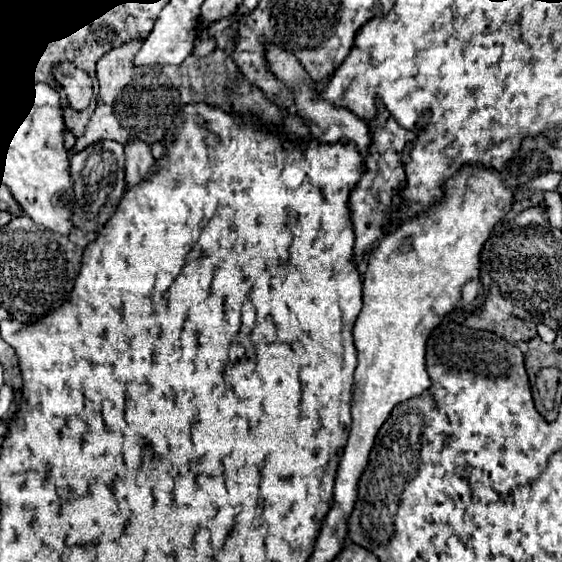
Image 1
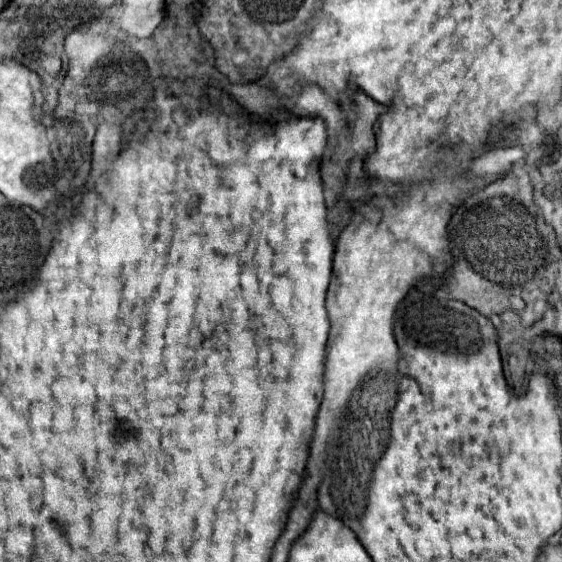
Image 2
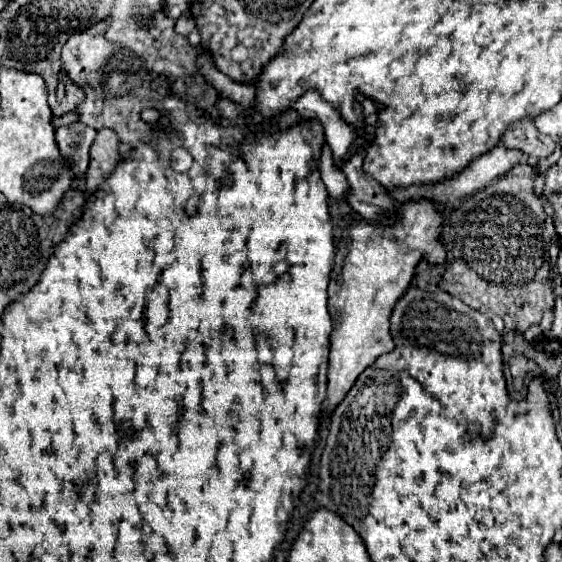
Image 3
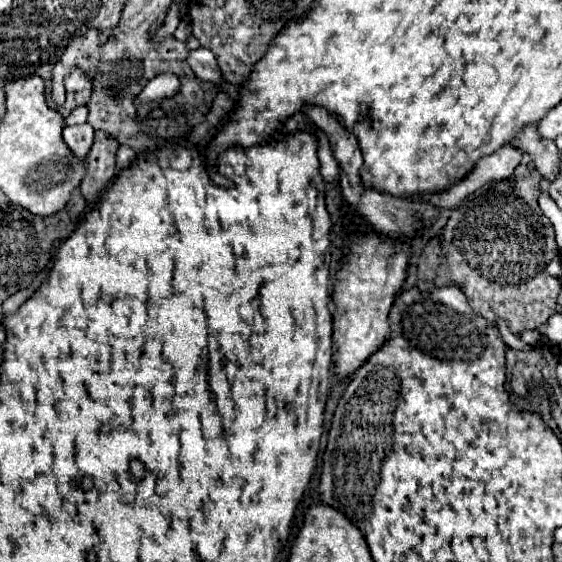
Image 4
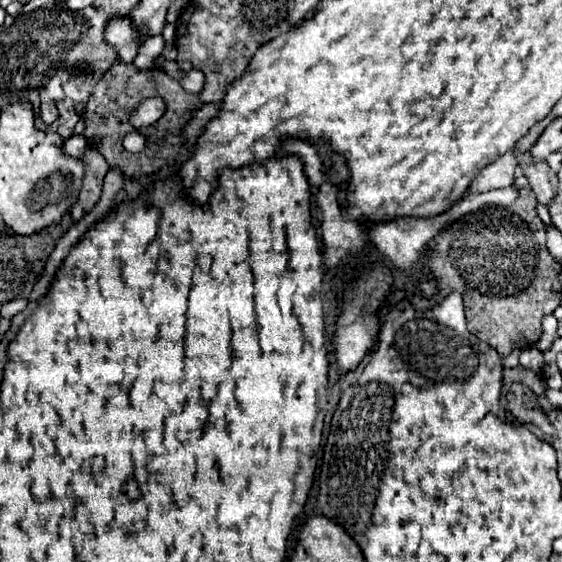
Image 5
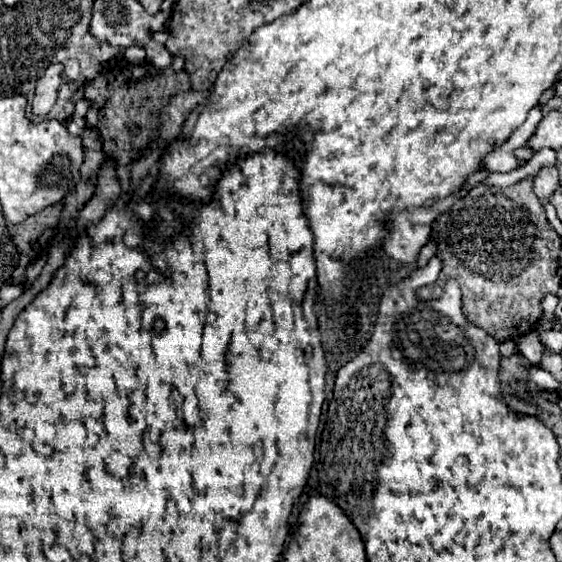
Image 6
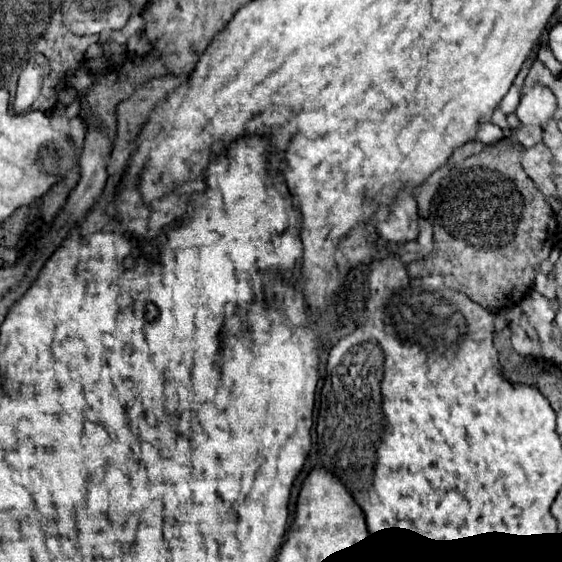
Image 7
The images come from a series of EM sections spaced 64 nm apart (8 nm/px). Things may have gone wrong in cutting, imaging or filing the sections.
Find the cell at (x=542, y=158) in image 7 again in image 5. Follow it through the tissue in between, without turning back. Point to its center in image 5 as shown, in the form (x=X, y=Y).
(x=544, y=183)

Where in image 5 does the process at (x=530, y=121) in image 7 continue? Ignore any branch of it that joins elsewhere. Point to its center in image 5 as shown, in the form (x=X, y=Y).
(x=558, y=139)

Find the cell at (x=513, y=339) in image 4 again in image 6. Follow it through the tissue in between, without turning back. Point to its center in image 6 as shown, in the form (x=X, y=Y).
(x=529, y=345)

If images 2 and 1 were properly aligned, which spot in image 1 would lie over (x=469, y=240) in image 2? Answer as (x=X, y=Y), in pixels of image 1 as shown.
(x=499, y=268)

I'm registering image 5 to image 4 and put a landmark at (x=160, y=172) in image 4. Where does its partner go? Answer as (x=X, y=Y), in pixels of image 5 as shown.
(x=151, y=190)

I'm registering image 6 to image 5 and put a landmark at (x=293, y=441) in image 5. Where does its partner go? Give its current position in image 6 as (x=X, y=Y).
(x=291, y=427)

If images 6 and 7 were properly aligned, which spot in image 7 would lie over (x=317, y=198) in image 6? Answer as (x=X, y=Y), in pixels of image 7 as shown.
(x=303, y=178)

